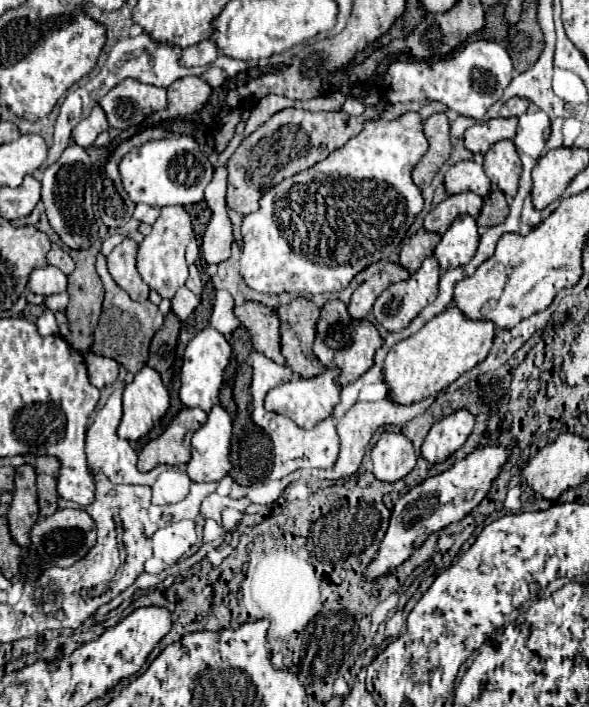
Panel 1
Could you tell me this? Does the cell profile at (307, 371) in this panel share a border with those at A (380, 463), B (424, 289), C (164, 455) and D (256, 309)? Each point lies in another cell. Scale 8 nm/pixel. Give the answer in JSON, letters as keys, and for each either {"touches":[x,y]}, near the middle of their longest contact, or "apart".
{"A":"apart","B":"apart","C":"apart","D":{"touches":[279,337]}}

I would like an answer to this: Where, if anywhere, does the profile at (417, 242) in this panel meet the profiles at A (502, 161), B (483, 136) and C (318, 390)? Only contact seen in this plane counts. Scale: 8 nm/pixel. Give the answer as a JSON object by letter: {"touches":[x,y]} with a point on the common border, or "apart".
{"A":"apart","B":"apart","C":"apart"}

